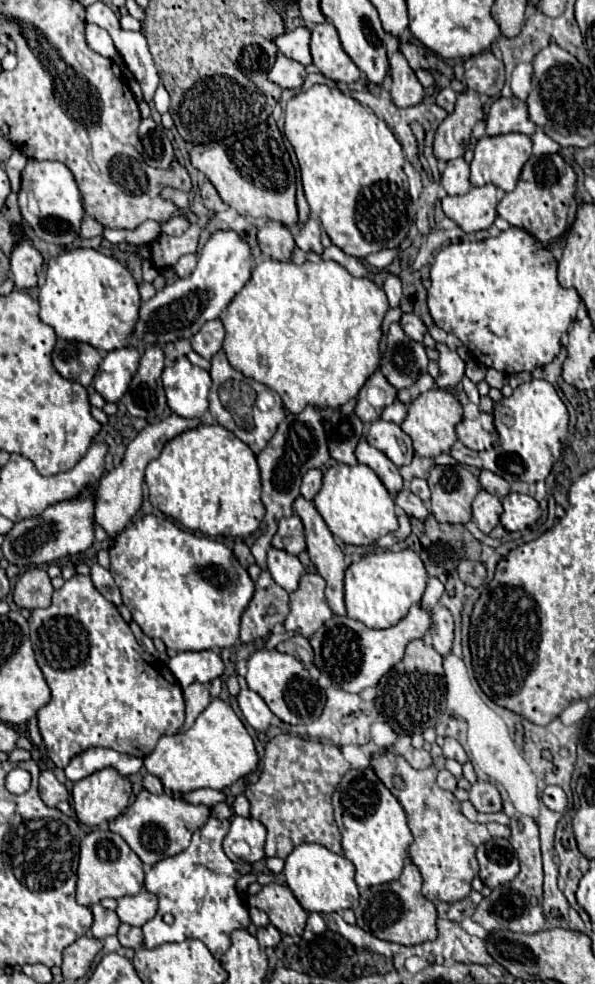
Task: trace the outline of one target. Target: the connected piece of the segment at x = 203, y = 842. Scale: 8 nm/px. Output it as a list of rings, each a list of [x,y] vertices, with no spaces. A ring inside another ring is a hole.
[[[211,816],[199,830],[193,832],[191,844],[185,852],[169,856],[147,870],[145,888],[159,898],[159,908],[155,918],[141,926],[141,948],[157,948],[165,942],[195,938],[201,940],[209,948],[213,958],[219,960],[229,948],[231,932],[237,928],[247,928],[251,924],[249,908],[237,892],[237,880],[245,874],[243,864],[231,862],[221,848],[227,832],[229,820],[217,820]],[[165,912],[171,912],[175,916],[173,926],[163,924]]]

